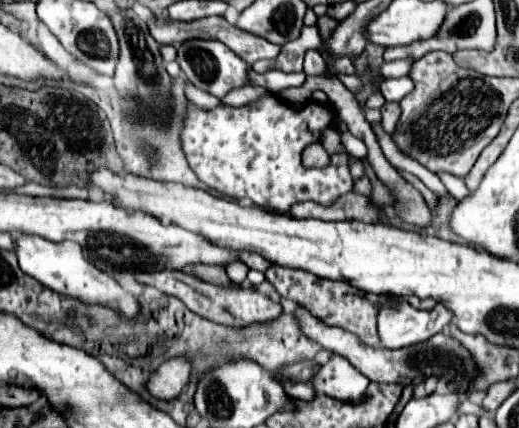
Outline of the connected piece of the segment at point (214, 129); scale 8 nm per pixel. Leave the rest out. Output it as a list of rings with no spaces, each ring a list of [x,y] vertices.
[[[263,94],[261,98],[241,106],[233,108],[227,104],[219,104],[213,110],[203,110],[195,106],[193,102],[187,102],[187,110],[181,122],[181,146],[187,156],[187,162],[191,170],[203,180],[207,186],[239,198],[251,198],[257,206],[265,210],[275,212],[289,212],[293,204],[297,202],[319,202],[321,206],[331,206],[341,196],[347,196],[355,192],[355,180],[349,172],[349,154],[337,152],[331,154],[331,162],[325,168],[305,168],[301,166],[301,152],[305,146],[313,142],[323,142],[323,132],[329,128],[329,124],[335,122],[335,110],[321,102],[307,102],[301,108],[289,106],[285,100],[281,100],[277,94]]]

